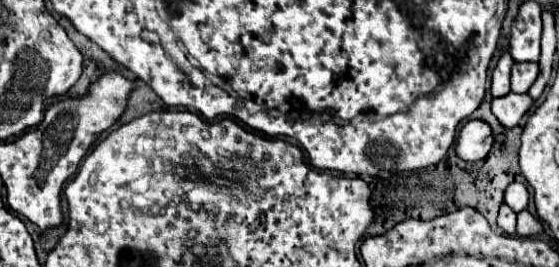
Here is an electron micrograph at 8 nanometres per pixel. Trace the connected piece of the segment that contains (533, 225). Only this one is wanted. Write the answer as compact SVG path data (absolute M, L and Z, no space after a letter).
M526 209L518 213L518 229L516 229L516 235L520 237L534 237L534 235L540 235L542 233L542 223L532 217Z

